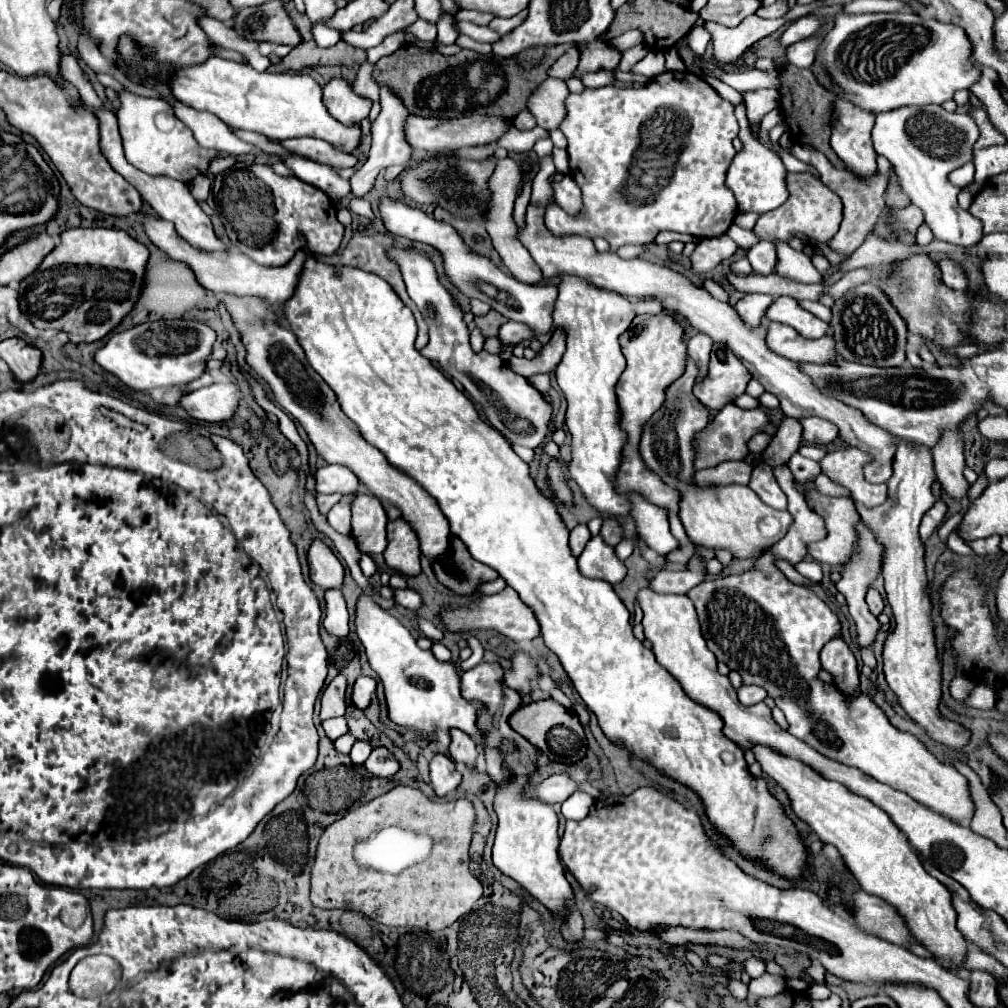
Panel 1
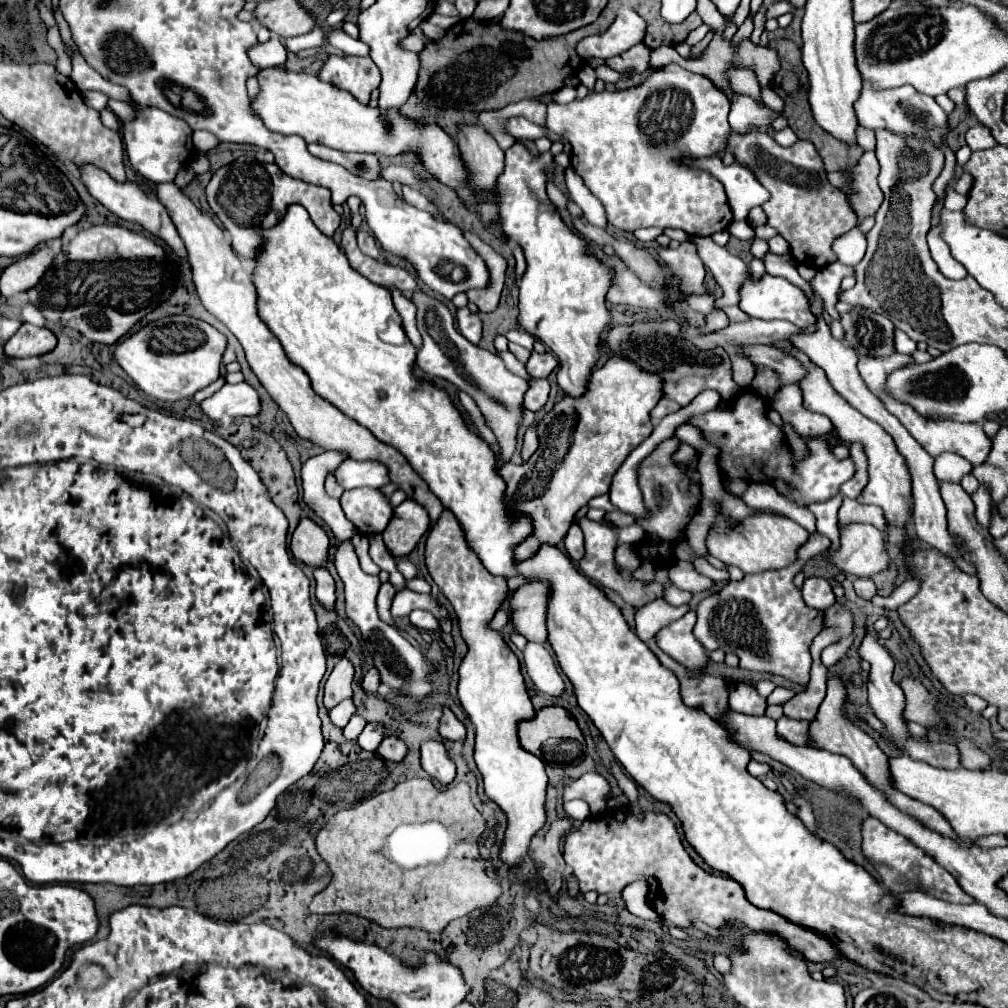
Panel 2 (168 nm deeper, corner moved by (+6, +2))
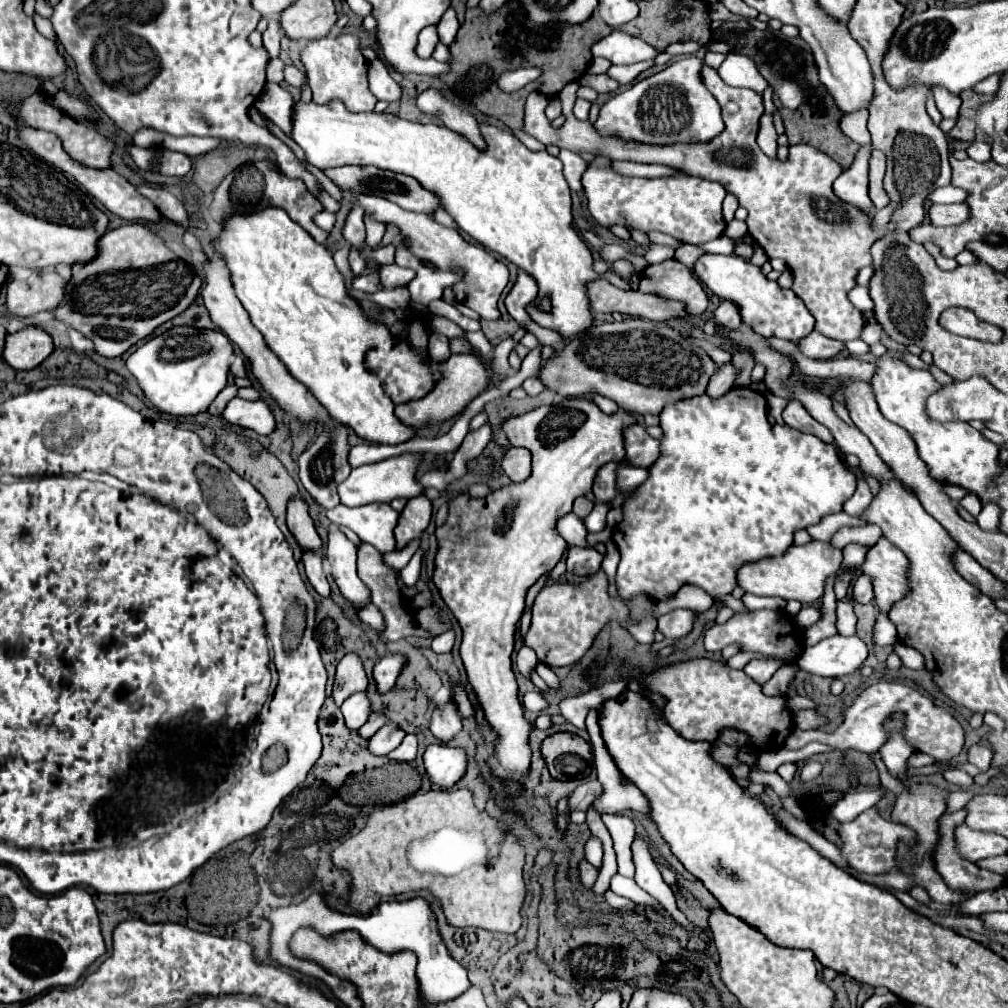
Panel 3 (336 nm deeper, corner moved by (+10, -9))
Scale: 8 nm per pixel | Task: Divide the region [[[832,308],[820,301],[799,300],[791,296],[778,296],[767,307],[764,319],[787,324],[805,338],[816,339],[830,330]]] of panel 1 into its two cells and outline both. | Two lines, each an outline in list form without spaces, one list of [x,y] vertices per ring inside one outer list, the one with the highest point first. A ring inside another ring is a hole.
[[[778,296],[767,307],[764,319],[787,324],[805,338],[816,339],[826,335],[826,332],[830,330],[830,323],[823,322],[799,305],[799,301],[795,297]]]
[[[799,300],[799,304],[804,310],[808,310],[808,312],[814,314],[814,316],[823,320],[823,322],[827,322],[828,324],[831,322],[833,317],[832,308],[824,306],[820,301],[813,302],[811,300]]]

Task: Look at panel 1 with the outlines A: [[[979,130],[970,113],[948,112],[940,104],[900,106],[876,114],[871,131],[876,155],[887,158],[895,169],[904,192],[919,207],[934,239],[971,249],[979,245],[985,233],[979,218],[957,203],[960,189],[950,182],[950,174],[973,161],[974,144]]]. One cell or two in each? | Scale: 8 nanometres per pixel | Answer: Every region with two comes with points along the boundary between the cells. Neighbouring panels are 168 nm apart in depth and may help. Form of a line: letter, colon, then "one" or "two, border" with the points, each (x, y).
A: one

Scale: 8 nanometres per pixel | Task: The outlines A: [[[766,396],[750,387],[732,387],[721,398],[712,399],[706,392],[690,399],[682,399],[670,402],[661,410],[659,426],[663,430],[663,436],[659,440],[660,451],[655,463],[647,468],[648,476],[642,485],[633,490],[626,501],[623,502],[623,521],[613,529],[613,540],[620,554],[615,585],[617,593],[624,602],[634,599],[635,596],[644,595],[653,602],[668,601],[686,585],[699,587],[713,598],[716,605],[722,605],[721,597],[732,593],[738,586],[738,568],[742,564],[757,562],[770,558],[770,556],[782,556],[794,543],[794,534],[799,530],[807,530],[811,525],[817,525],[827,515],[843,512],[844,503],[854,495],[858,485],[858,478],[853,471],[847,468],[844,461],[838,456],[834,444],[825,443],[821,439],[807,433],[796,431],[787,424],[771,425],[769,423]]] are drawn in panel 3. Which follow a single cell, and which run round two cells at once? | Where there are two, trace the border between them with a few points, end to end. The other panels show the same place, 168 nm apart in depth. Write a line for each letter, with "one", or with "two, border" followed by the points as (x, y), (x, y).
A: one

